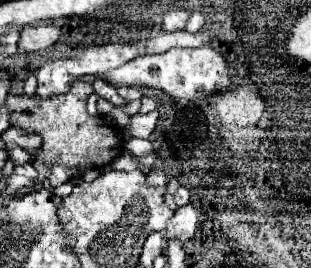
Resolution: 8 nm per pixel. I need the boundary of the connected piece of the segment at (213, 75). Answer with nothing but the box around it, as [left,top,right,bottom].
[102,46,232,100]

